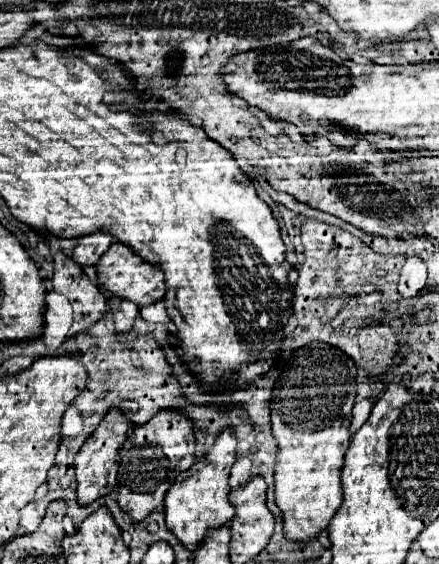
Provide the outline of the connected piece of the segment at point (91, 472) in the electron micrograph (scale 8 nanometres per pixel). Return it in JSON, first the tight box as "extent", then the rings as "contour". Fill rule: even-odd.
{"extent":[75,409,129,505],"contour":[[[109,409],[109,413],[103,417],[99,427],[93,431],[93,435],[83,443],[75,457],[75,473],[77,473],[77,503],[89,505],[97,501],[99,497],[111,493],[117,485],[117,469],[119,469],[119,449],[123,441],[127,439],[129,431],[129,421],[123,411],[119,409]]]}

